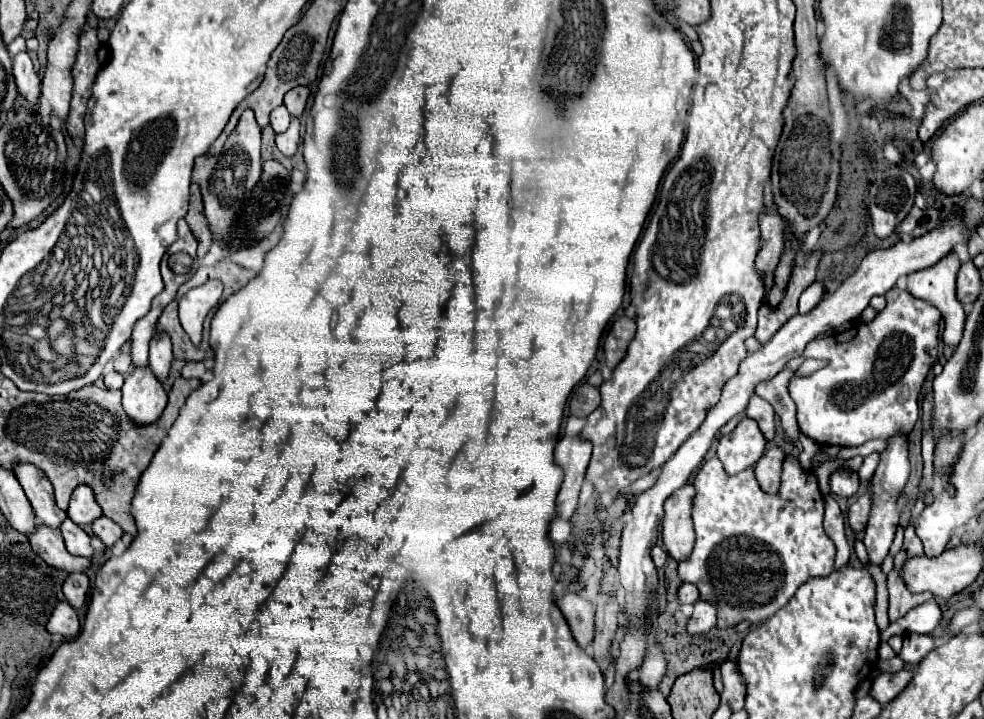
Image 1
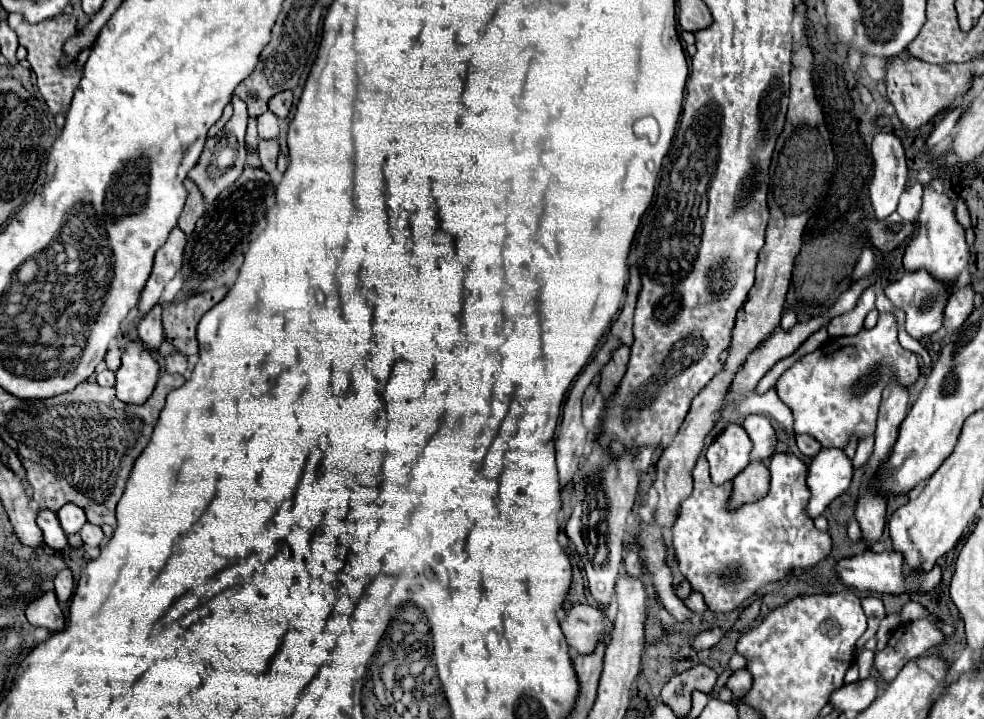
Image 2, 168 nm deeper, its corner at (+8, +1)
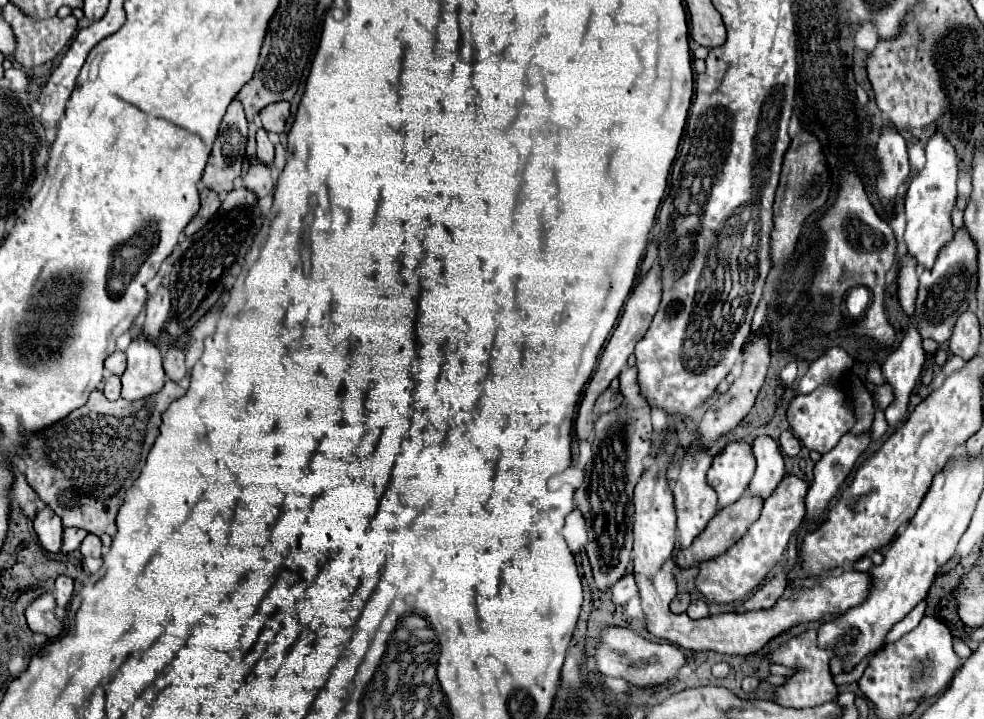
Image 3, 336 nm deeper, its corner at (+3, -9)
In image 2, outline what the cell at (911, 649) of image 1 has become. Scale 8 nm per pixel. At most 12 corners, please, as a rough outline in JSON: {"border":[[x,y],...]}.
{"border":[[929,620],[899,624],[875,668],[891,682],[909,660],[939,646]]}

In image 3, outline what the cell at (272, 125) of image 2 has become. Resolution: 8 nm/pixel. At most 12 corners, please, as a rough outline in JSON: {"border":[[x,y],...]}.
{"border":[[264,128],[256,134],[256,158],[260,164],[272,164],[274,144]]}

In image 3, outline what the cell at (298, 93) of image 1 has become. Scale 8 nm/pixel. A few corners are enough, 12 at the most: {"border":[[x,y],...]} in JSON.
{"border":[[274,102],[260,110],[266,132],[284,132],[290,116],[288,102]]}

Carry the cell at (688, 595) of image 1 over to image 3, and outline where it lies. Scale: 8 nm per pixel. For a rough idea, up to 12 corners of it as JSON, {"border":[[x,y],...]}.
{"border":[[676,594],[670,610],[680,614],[690,606],[690,594]]}

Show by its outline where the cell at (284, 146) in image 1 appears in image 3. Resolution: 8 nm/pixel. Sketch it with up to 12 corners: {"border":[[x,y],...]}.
{"border":[[250,166],[242,184],[264,198],[272,192],[274,182],[270,168]]}

